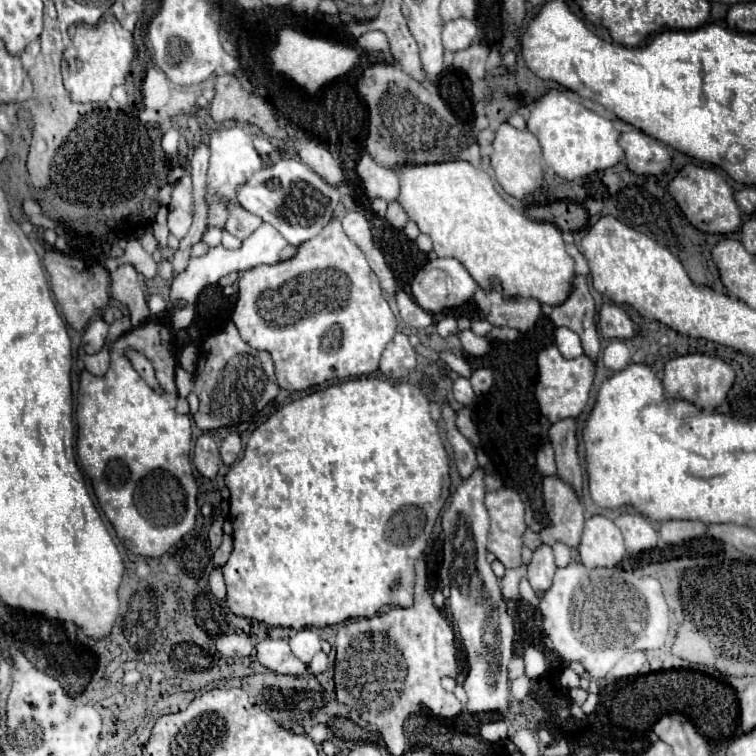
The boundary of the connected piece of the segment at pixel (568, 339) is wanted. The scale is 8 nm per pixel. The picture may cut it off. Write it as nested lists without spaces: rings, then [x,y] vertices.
[[[559,327],[555,331],[555,345],[561,351],[561,355],[565,355],[565,359],[577,359],[583,355],[583,347],[581,347],[581,339],[577,333],[573,333],[567,327]]]

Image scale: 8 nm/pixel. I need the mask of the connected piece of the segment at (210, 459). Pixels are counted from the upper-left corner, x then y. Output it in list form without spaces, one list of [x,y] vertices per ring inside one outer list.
[[[201,435],[195,443],[195,453],[193,453],[193,463],[197,467],[197,471],[207,477],[213,479],[219,471],[221,465],[221,457],[219,457],[219,447],[217,443],[209,437],[209,435]]]

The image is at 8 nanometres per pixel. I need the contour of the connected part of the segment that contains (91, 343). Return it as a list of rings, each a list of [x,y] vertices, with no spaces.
[[[97,317],[97,319],[91,321],[89,327],[85,329],[85,335],[83,335],[83,341],[81,341],[83,349],[85,349],[87,353],[97,353],[97,351],[103,347],[107,333],[109,333],[109,325],[107,325],[101,317]]]

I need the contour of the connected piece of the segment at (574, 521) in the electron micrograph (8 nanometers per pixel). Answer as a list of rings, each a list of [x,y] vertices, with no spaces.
[[[557,475],[543,477],[543,499],[551,519],[551,527],[541,531],[543,543],[553,545],[553,541],[563,541],[569,547],[577,547],[585,523],[585,507],[573,487]]]

